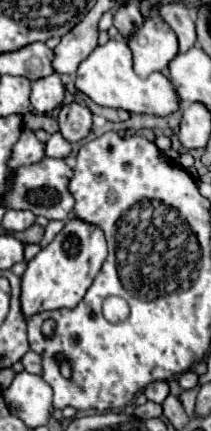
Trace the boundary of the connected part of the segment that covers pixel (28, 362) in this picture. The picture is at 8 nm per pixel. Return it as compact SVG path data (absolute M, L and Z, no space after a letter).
M28 351L20 361L22 361L22 365L24 365L24 369L26 369L28 373L36 373L36 375L40 375L40 373L42 373L40 357L38 357L34 351Z

